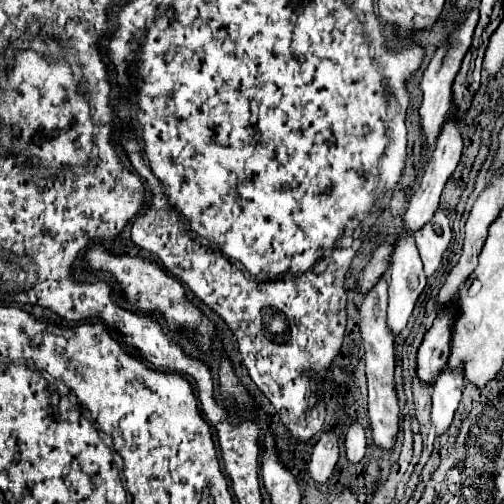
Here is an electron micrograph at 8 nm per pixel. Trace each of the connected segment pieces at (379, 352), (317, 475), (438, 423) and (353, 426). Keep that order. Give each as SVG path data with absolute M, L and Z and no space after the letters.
M382 279L366 299L362 299L360 311L360 333L362 333L362 349L364 349L364 365L368 379L368 417L372 427L372 439L378 449L392 451L398 435L398 393L394 379L394 337L386 331L386 307L388 307L388 283Z
M322 435L318 439L318 443L312 447L310 463L308 463L308 471L310 471L310 477L314 479L314 483L324 485L328 481L328 477L332 475L336 463L338 463L336 435Z
M444 367L440 371L440 375L434 379L434 385L432 385L432 423L434 423L438 435L446 433L448 427L452 425L452 419L454 419L456 407L460 403L464 385L466 385L466 381L464 381L462 367L458 367L458 369Z
M350 423L344 445L346 445L348 463L352 463L352 465L360 463L362 457L366 455L366 435L364 435L364 427L360 423Z

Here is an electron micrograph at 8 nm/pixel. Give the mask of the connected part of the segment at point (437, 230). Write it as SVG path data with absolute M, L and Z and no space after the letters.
M438 209L436 215L432 217L432 221L426 223L426 227L422 227L422 231L418 231L418 235L414 235L414 239L416 239L420 259L424 263L424 273L426 273L426 277L430 277L440 267L442 255L448 249L450 239L452 239L450 221L448 221L446 213L442 209Z

